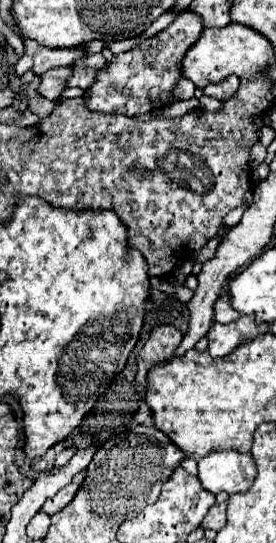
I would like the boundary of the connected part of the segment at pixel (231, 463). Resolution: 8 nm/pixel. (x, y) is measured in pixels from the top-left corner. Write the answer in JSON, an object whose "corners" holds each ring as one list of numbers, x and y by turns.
{"corners":[[211,451,207,457,199,459,199,481,211,493,243,493,247,491,255,477,255,461,251,453,239,451]]}

